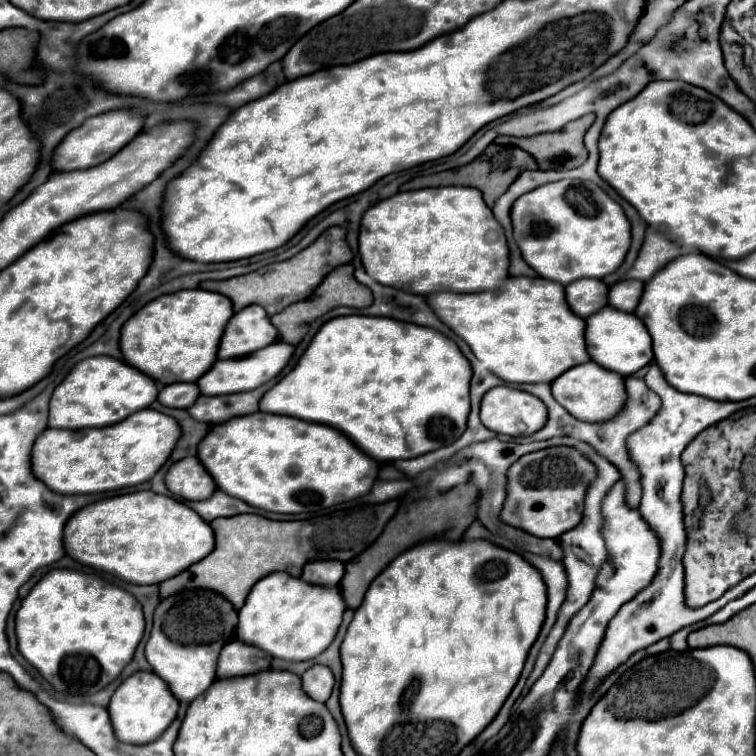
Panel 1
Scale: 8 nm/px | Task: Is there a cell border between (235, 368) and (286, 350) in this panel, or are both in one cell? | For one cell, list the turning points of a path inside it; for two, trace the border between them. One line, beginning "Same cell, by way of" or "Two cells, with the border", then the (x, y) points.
Same cell, by way of (260, 363)

